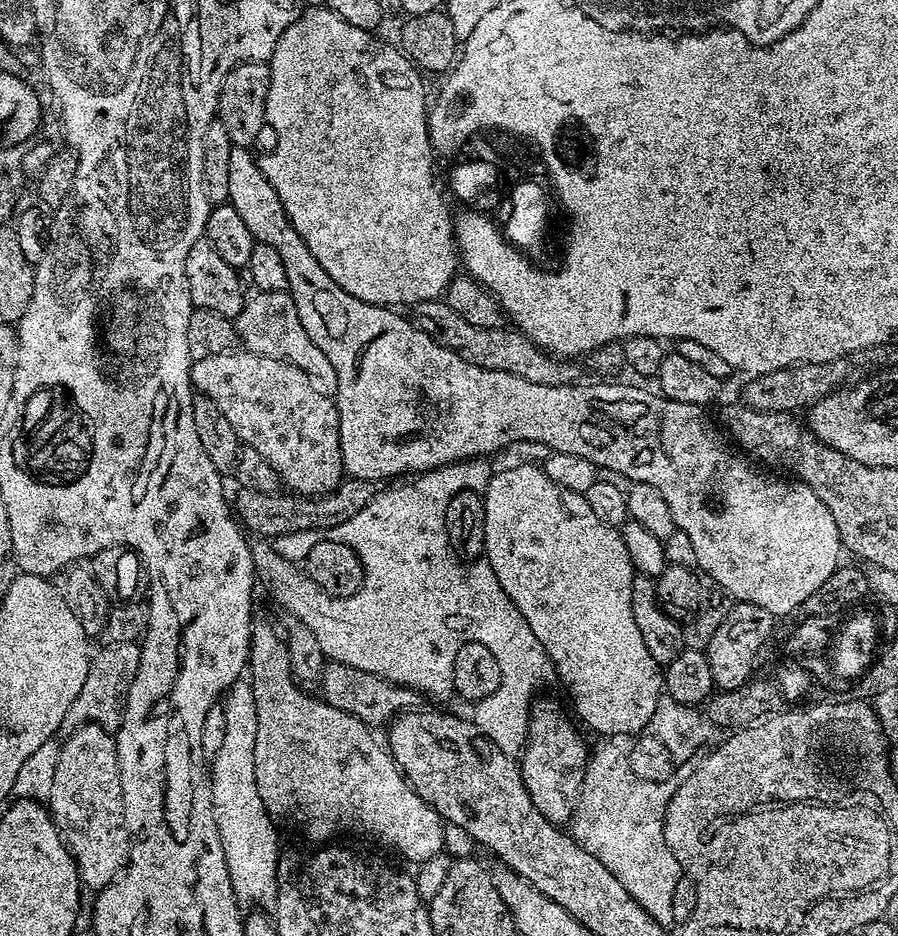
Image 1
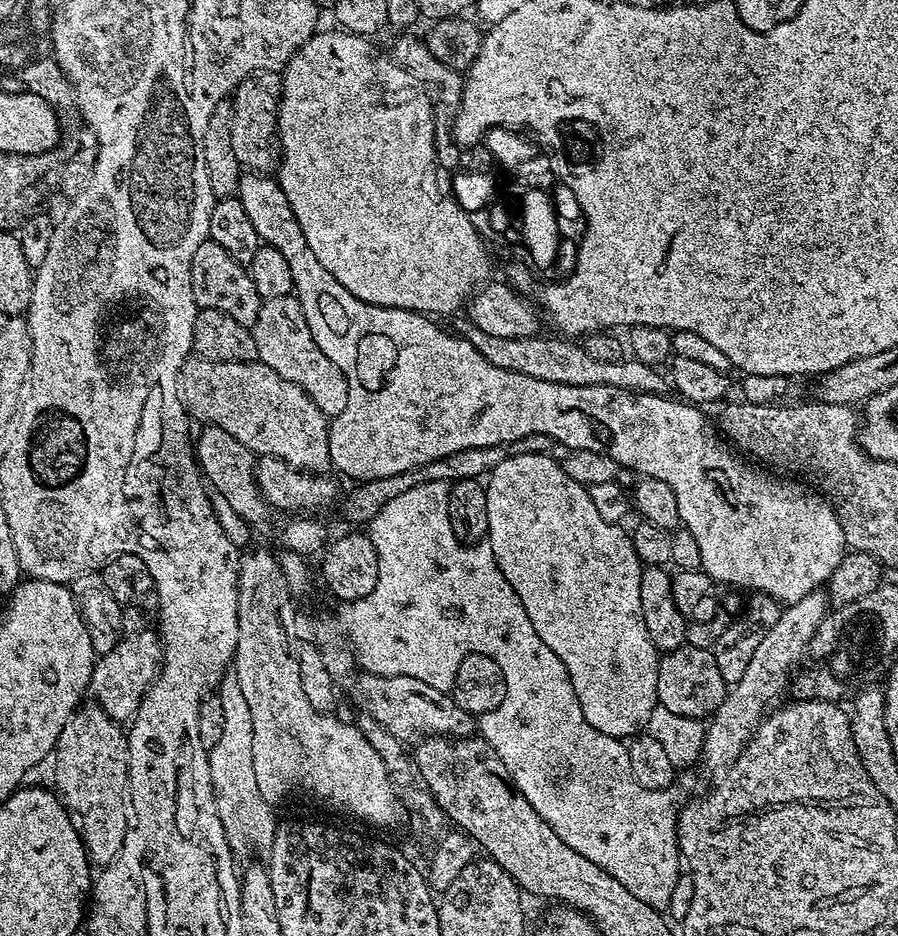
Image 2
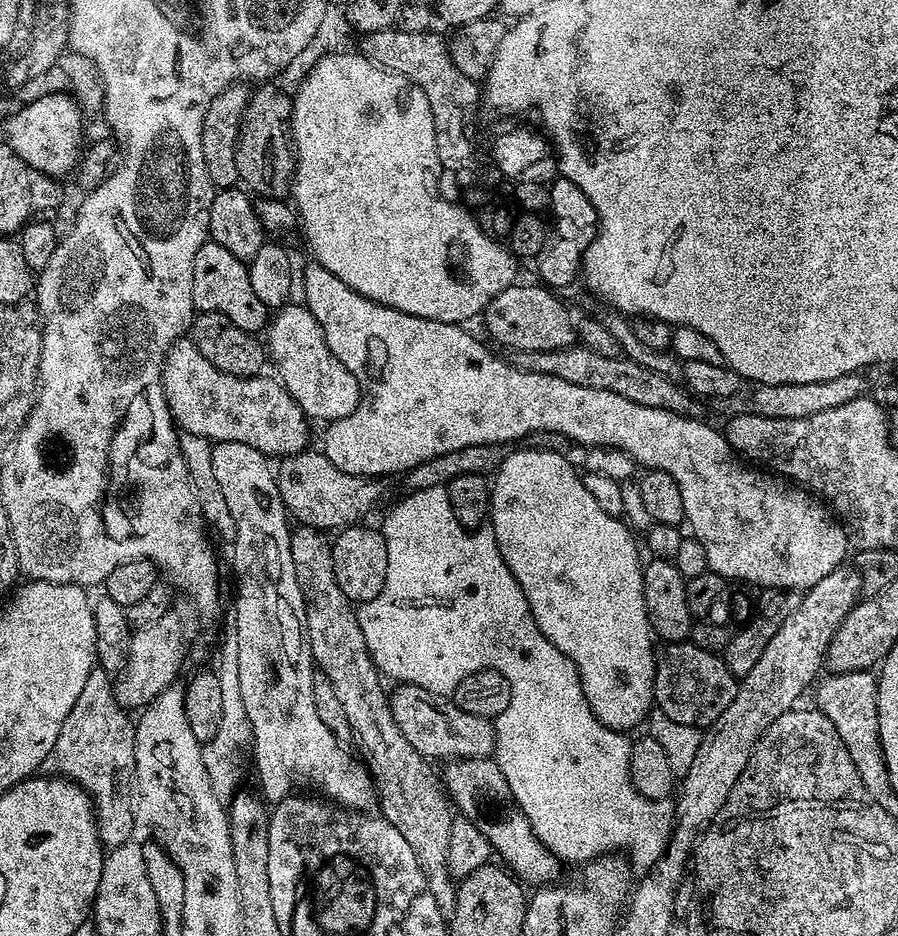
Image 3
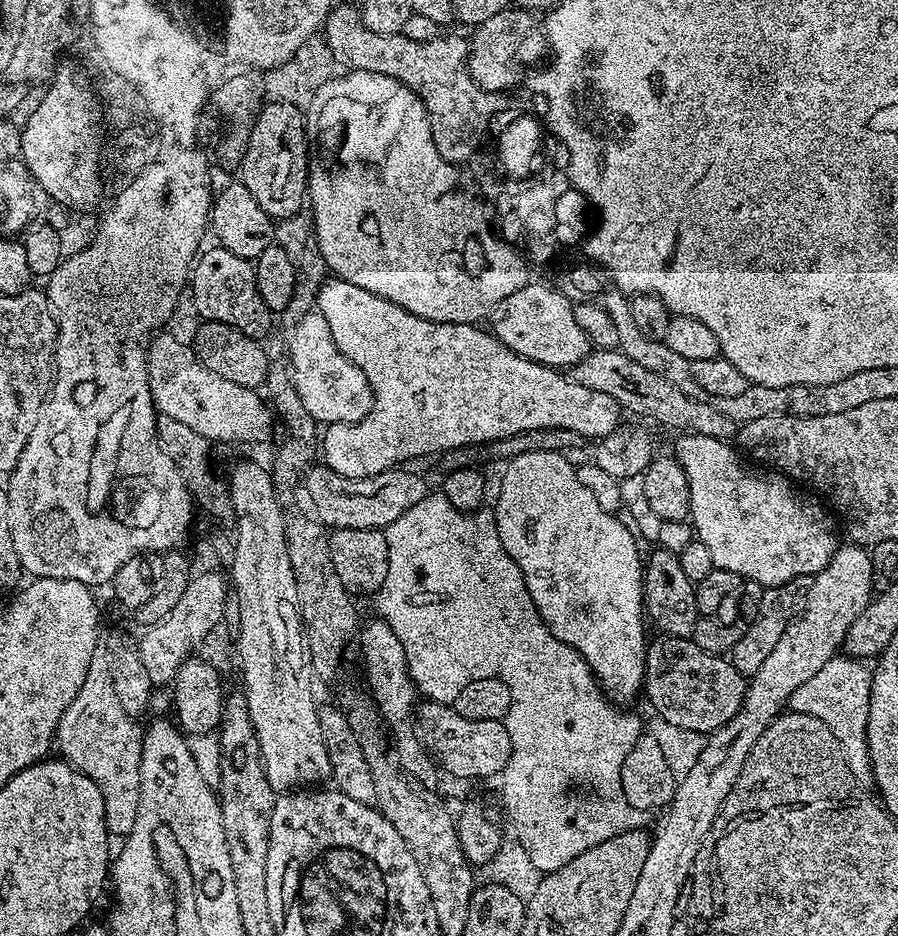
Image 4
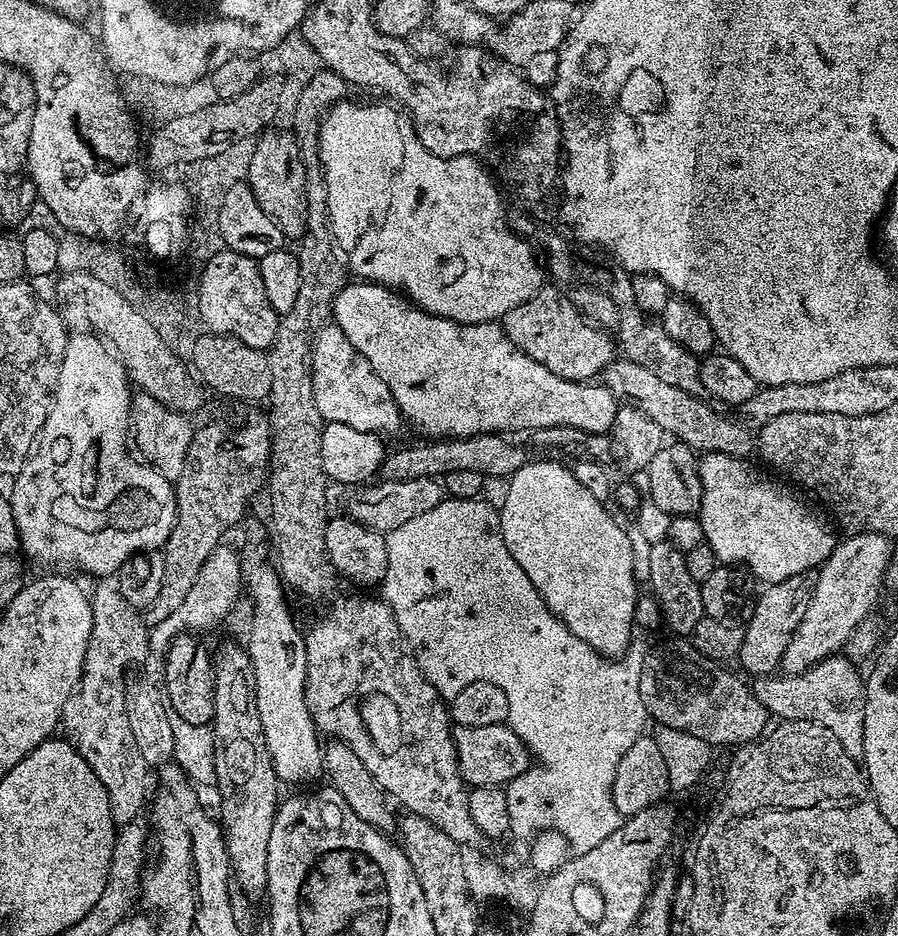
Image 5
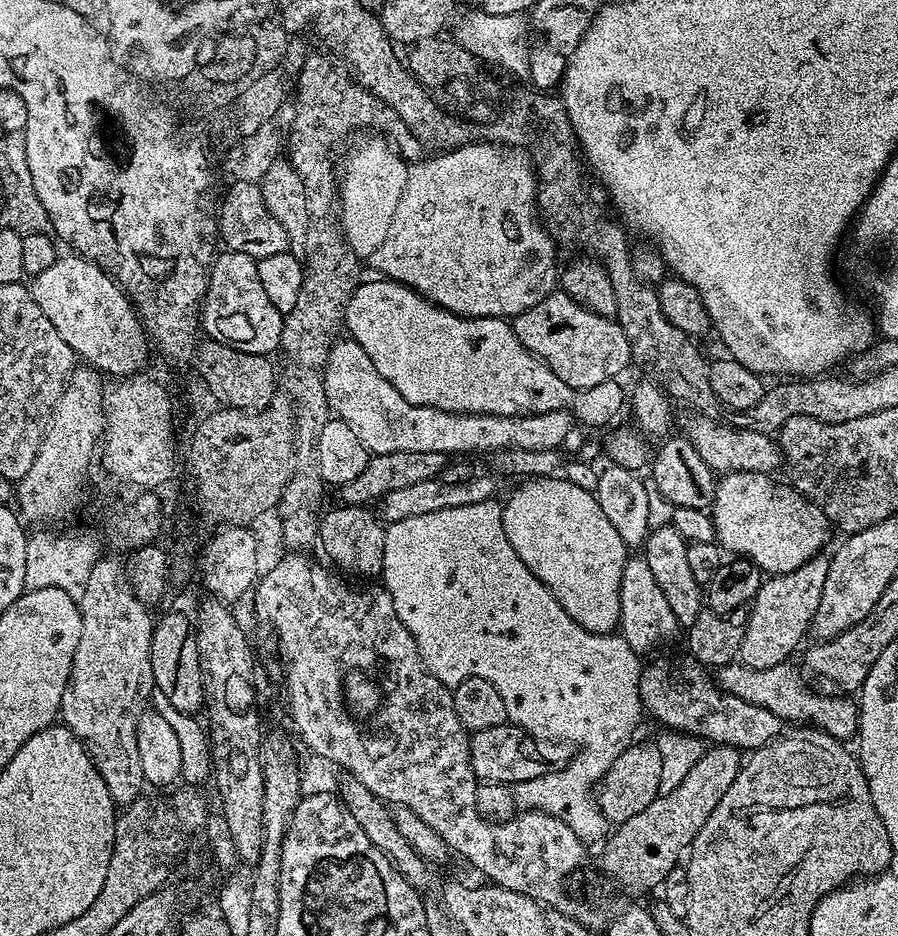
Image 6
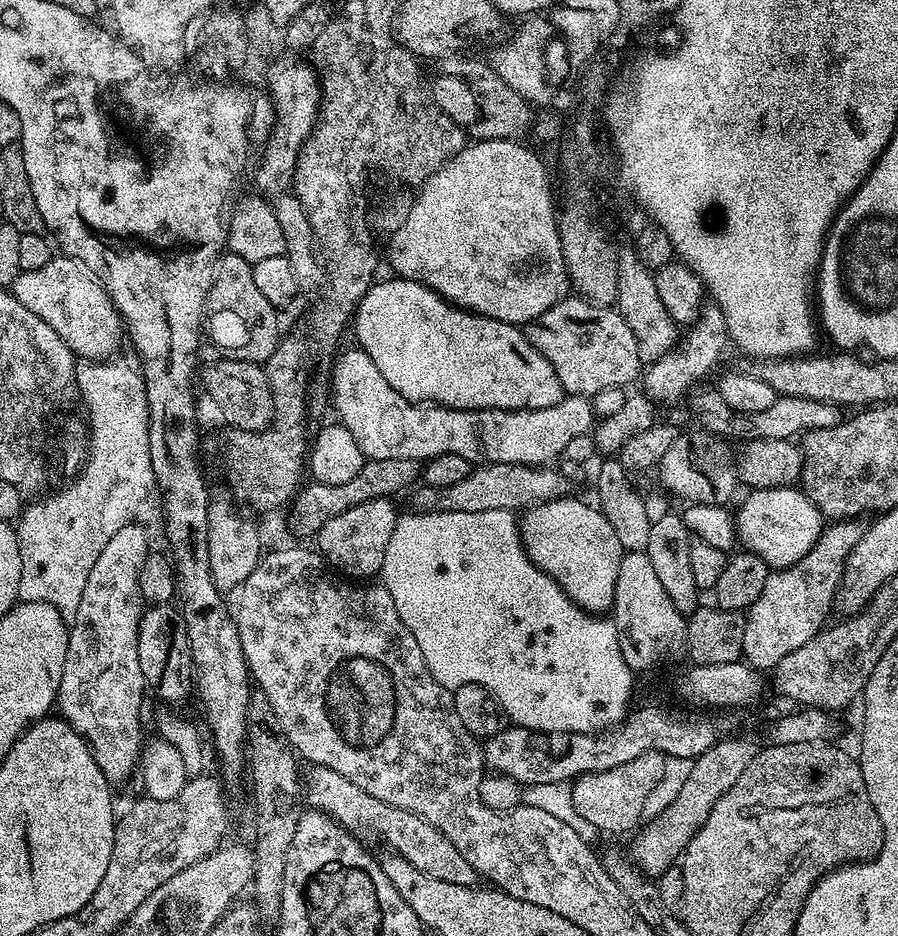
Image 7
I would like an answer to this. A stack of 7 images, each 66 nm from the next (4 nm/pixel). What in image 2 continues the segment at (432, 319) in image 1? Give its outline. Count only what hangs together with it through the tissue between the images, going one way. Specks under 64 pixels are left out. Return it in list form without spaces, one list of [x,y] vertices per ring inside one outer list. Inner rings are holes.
[[[461,318],[455,331],[473,344],[484,355],[486,362],[494,362],[494,366],[502,366],[502,370],[510,370],[514,374],[526,374],[526,378],[542,378],[546,382],[558,382],[562,386],[614,386],[631,392],[665,391],[666,380],[659,375],[657,369],[646,366],[642,362],[625,358],[618,362],[601,362],[586,354],[583,343],[572,338],[555,338],[543,340],[543,335],[527,336],[526,338],[498,338],[495,334],[486,334],[478,330],[471,320]]]

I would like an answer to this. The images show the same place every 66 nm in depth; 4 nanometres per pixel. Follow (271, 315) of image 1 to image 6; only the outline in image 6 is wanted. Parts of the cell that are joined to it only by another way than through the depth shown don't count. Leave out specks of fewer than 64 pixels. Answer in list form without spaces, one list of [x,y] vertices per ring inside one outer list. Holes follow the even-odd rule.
[[[351,338],[337,339],[328,351],[328,363],[324,365],[324,389],[331,415],[337,421],[349,424],[354,434],[372,454],[398,454],[398,450],[434,450],[445,454],[452,452],[485,452],[491,454],[501,452],[507,448],[521,448],[522,450],[550,450],[559,449],[560,443],[568,436],[574,420],[567,411],[537,412],[535,414],[521,414],[519,416],[469,416],[467,412],[442,412],[437,408],[423,408],[406,402],[394,386],[378,370],[374,370],[374,362],[370,362],[370,354],[358,346],[358,342]]]

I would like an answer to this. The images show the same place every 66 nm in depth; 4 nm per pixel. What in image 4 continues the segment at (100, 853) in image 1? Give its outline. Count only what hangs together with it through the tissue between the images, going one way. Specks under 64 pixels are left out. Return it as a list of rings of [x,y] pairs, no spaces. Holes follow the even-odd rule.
[[[97,658],[90,662],[86,682],[82,682],[82,690],[74,694],[74,702],[70,702],[66,714],[62,714],[54,737],[55,747],[60,747],[59,755],[86,774],[86,778],[96,783],[98,790],[102,790],[106,826],[113,837],[126,838],[130,835],[138,814],[144,738],[141,729],[136,729],[136,724],[137,721],[122,710],[118,694],[114,694],[111,663]]]

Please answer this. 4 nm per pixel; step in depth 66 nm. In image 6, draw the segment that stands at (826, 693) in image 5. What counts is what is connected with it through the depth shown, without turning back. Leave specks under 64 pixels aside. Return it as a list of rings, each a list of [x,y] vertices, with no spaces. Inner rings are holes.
[[[733,662],[719,669],[718,683],[724,691],[750,702],[754,706],[762,706],[770,710],[778,719],[785,722],[795,722],[800,726],[815,726],[822,732],[829,732],[832,737],[841,742],[857,735],[860,726],[860,710],[857,701],[848,694],[832,694],[815,692],[806,681],[800,677],[799,667],[791,668],[791,663],[785,662],[778,666],[770,666],[766,670],[754,670],[750,666]]]

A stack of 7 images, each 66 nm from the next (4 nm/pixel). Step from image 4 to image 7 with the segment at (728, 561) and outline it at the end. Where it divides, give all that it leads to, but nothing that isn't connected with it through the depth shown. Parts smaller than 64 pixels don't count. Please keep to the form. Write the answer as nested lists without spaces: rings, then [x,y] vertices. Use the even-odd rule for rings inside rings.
[[[789,486],[787,488],[754,488],[747,493],[749,496],[740,504],[740,509],[735,509],[734,519],[736,521],[736,534],[739,543],[745,549],[758,554],[767,562],[769,569],[789,568],[802,554],[814,546],[814,542],[820,537],[820,533],[826,527],[825,517],[821,516],[814,502],[799,487]]]

